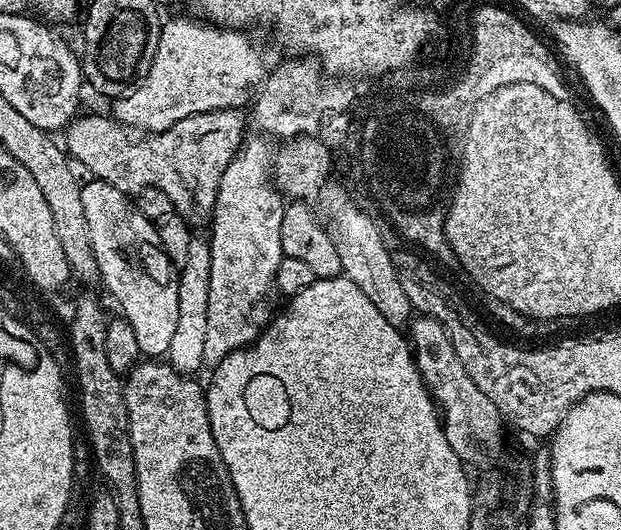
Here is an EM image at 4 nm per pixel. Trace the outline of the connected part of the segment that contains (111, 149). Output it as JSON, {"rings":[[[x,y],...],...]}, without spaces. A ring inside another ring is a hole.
{"rings":[[[227,107],[210,113],[194,113],[194,117],[182,117],[178,125],[170,125],[170,129],[162,133],[145,134],[143,137],[133,137],[115,119],[104,115],[82,115],[73,119],[63,132],[64,139],[62,138],[67,154],[82,161],[82,165],[90,169],[94,179],[106,181],[125,193],[135,193],[147,187],[162,189],[162,193],[170,197],[175,214],[181,219],[187,219],[192,225],[197,225],[196,223],[202,222],[204,218],[205,222],[215,212],[216,195],[220,191],[222,175],[246,142],[246,115],[243,110]]]}

